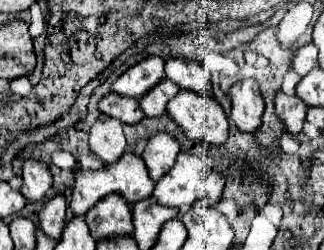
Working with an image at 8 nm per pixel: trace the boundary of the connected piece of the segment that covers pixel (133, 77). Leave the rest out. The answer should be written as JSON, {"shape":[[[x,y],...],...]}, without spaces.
{"shape":[[[152,56],[152,58],[142,60],[140,64],[132,66],[130,70],[126,70],[112,84],[112,92],[140,100],[144,94],[148,94],[148,90],[152,90],[152,86],[156,86],[156,82],[160,82],[164,78],[166,78],[164,60],[158,56]]]}

